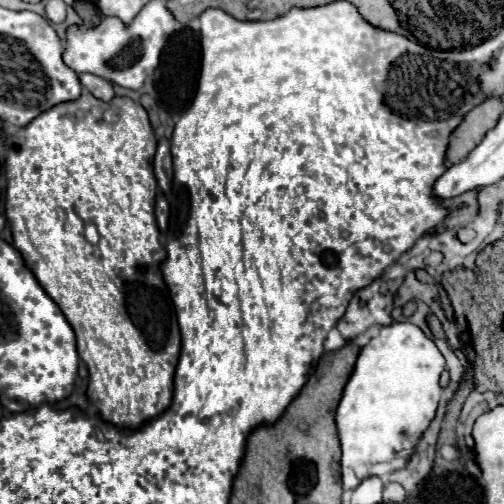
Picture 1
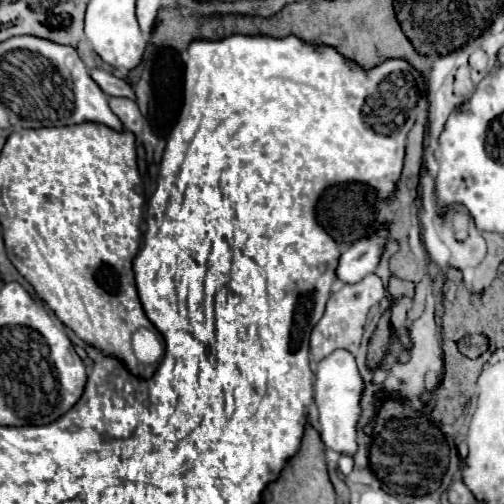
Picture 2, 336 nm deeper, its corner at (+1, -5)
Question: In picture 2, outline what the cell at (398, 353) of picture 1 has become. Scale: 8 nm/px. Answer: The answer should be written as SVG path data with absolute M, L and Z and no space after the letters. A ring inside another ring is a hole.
M337 349L317 365L315 373L315 403L319 409L321 439L327 449L341 455L357 453L357 421L361 419L361 395L363 395L363 377L357 369L355 355L347 349Z

